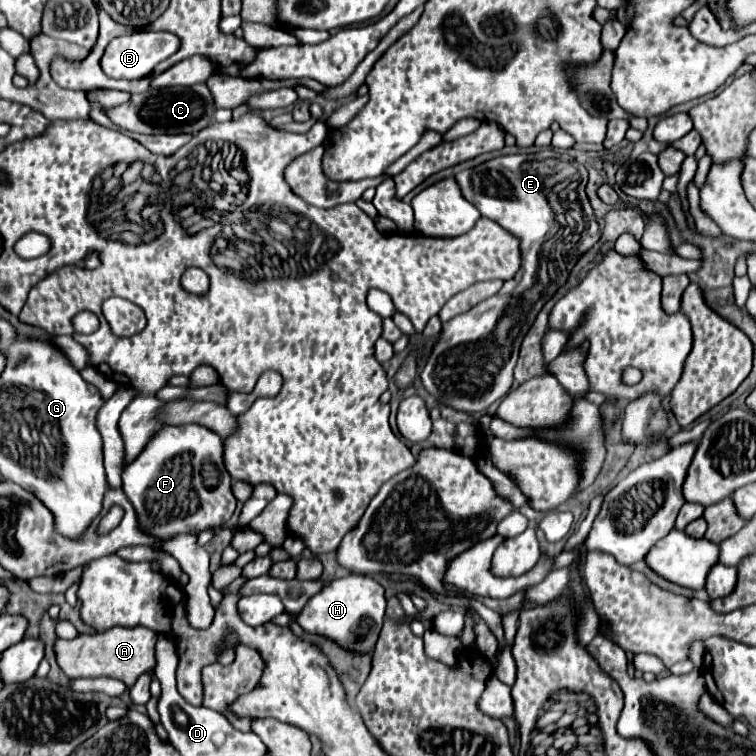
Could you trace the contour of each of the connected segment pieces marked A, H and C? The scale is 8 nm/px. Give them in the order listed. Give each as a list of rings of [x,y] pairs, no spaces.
[[[113,627],[103,633],[81,633],[75,639],[55,639],[57,665],[67,677],[115,677],[133,687],[137,677],[155,667],[157,633],[147,627]]]
[[[347,575],[327,583],[299,613],[297,621],[307,633],[325,635],[339,645],[367,653],[375,643],[383,627],[385,617],[385,589],[369,575]]]
[[[205,83],[191,87],[151,87],[145,93],[133,93],[131,101],[105,109],[107,117],[125,131],[137,133],[199,133],[213,119],[213,97]]]

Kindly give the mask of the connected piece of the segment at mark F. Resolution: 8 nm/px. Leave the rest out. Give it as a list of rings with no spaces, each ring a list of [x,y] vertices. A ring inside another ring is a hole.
[[[169,425],[147,443],[143,453],[123,471],[123,493],[137,513],[139,529],[159,543],[179,535],[199,535],[201,531],[217,531],[235,511],[235,497],[231,493],[231,477],[223,469],[223,439],[201,425]]]

